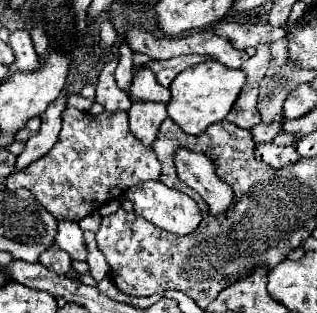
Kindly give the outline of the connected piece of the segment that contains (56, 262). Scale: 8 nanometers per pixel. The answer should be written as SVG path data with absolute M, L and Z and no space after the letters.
M53 245L51 249L47 249L47 251L39 257L39 263L45 265L49 271L59 273L59 275L65 275L65 273L71 269L71 257L69 257L69 253L61 251L61 249L55 247L55 245Z

